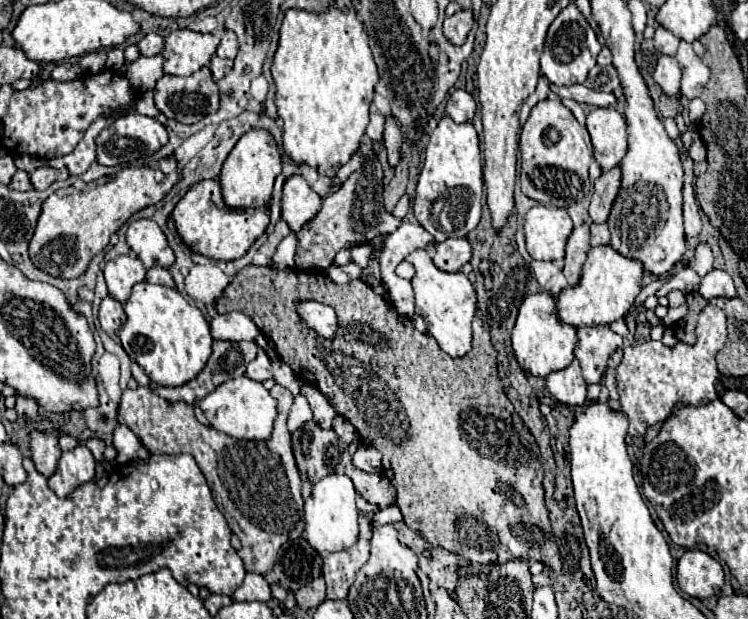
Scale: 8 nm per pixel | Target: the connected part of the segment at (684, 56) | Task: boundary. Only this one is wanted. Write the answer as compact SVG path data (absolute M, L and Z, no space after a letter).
M681 41L680 48L676 58L680 60L684 74L682 74L682 86L680 86L680 94L682 98L694 100L702 94L704 84L710 78L710 70L704 66L704 62L694 54L691 43Z

